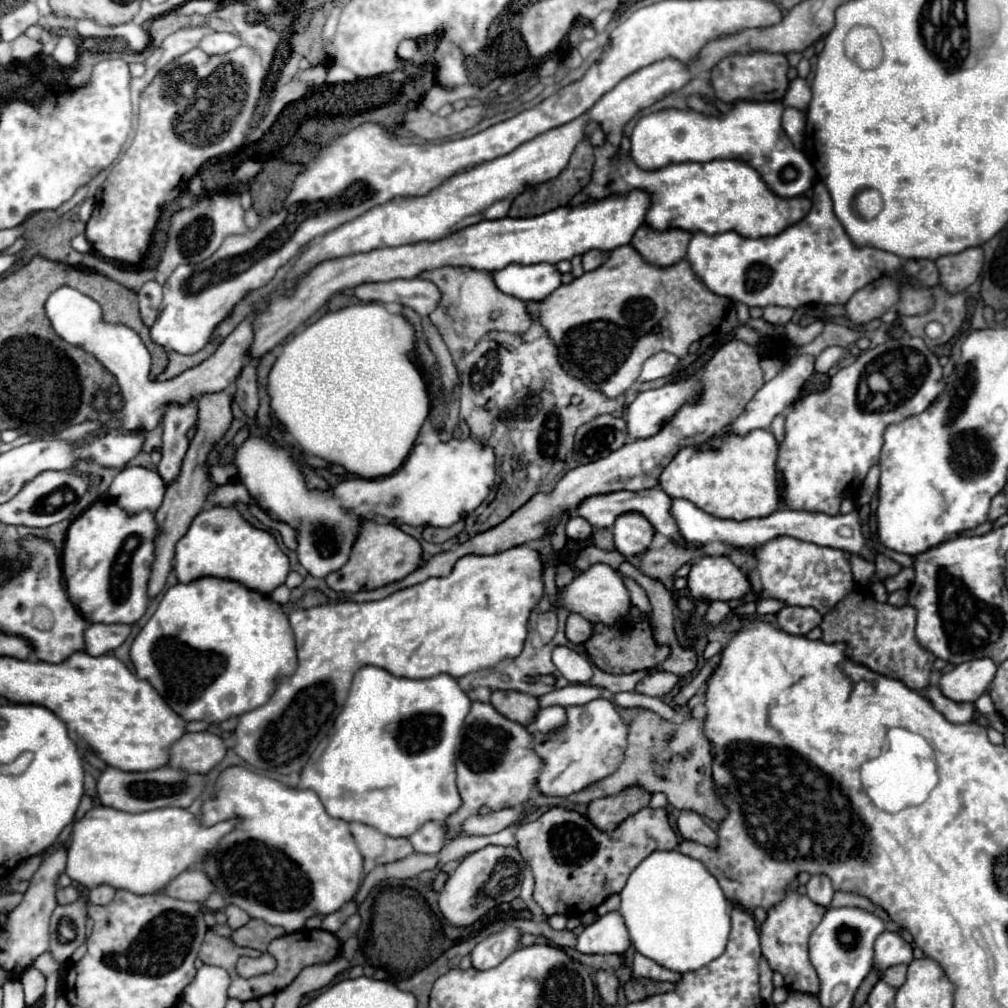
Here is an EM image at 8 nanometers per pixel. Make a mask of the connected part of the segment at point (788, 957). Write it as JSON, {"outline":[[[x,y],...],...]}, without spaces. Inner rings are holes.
{"outline":[[[787,891],[785,899],[767,911],[767,921],[761,925],[761,951],[767,957],[773,971],[779,971],[785,979],[785,987],[789,991],[803,991],[803,993],[817,993],[819,979],[815,967],[809,961],[807,943],[809,935],[817,927],[817,923],[825,915],[825,907],[813,903],[807,895]]]}

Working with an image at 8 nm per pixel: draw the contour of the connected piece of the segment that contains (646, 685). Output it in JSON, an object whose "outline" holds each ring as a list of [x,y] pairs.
{"outline":[[[655,669],[647,673],[641,683],[637,683],[637,693],[651,695],[651,697],[665,697],[673,691],[673,687],[679,683],[679,677],[661,669]]]}

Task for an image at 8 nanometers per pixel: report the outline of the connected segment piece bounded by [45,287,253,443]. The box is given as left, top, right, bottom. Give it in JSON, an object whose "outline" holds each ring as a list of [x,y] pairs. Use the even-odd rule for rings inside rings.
{"outline":[[[61,287],[47,299],[45,309],[47,309],[47,317],[53,321],[53,329],[57,331],[57,335],[61,335],[67,343],[77,345],[89,351],[91,355],[95,355],[115,375],[121,389],[123,407],[115,411],[111,417],[103,419],[101,427],[97,431],[87,433],[87,437],[81,443],[89,443],[89,439],[99,439],[107,431],[117,431],[117,429],[125,429],[125,431],[141,429],[147,433],[161,423],[165,415],[165,407],[169,407],[169,403],[189,403],[191,399],[199,399],[207,393],[227,391],[233,385],[235,377],[239,375],[241,367],[245,365],[247,351],[253,341],[253,329],[251,329],[251,317],[249,317],[243,323],[239,323],[239,327],[201,365],[191,367],[169,381],[151,381],[149,379],[151,359],[147,359],[149,351],[139,339],[139,335],[121,323],[115,323],[115,325],[105,323],[101,307],[91,297],[79,293],[77,289]]]}

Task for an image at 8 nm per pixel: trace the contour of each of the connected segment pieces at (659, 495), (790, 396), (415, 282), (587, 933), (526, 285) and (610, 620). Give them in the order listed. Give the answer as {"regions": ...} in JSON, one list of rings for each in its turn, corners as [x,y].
{"regions":[[[[653,487],[653,489],[645,489],[645,491],[615,491],[615,493],[607,493],[607,495],[593,495],[589,499],[583,499],[577,505],[577,509],[569,511],[569,517],[583,517],[593,527],[611,527],[615,523],[617,515],[627,513],[627,511],[639,511],[649,519],[649,523],[653,525],[655,531],[667,535],[673,541],[679,541],[679,531],[677,531],[675,519],[669,513],[669,507],[671,507],[669,495],[665,495],[663,489]]],[[[797,355],[791,359],[791,363],[781,371],[777,373],[771,381],[767,381],[757,393],[755,397],[749,401],[749,405],[745,407],[745,411],[729,425],[723,429],[723,433],[737,433],[737,435],[745,435],[753,429],[759,429],[759,427],[769,427],[771,421],[783,413],[799,395],[801,395],[801,389],[803,385],[809,381],[809,377],[815,373],[815,357],[813,355]]],[[[395,279],[389,283],[363,283],[355,289],[357,299],[361,301],[377,301],[377,303],[401,303],[411,307],[421,317],[429,317],[429,313],[439,305],[441,291],[435,283],[427,279]]],[[[609,911],[595,923],[587,925],[577,941],[579,953],[625,953],[629,949],[629,933],[619,911]]],[[[511,263],[509,267],[493,271],[491,275],[497,289],[523,301],[541,301],[561,285],[561,273],[555,269],[555,265],[549,263],[525,267]]],[[[595,563],[589,569],[581,571],[567,587],[559,591],[559,599],[565,609],[583,615],[587,621],[607,623],[607,625],[613,625],[619,617],[623,617],[631,605],[629,591],[625,589],[621,575],[613,567],[603,565],[603,563]]]]}

